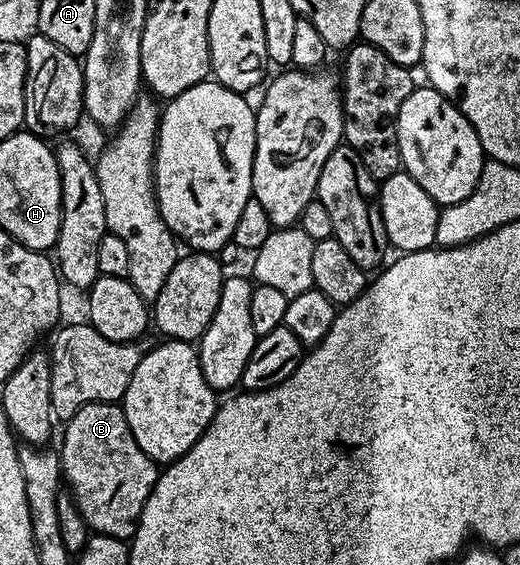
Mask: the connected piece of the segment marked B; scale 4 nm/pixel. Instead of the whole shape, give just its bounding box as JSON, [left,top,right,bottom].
[60,401,160,538]

